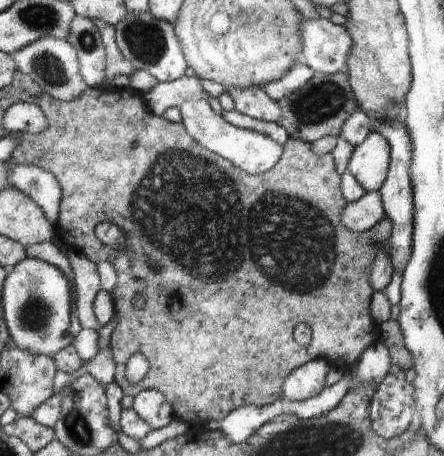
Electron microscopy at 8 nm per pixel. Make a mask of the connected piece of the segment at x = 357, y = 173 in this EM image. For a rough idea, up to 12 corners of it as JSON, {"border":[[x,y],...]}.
{"border":[[376,131],[354,147],[347,171],[369,192],[387,178],[391,148]]}

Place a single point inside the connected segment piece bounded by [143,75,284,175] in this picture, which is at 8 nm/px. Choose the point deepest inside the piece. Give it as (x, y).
(254, 153)

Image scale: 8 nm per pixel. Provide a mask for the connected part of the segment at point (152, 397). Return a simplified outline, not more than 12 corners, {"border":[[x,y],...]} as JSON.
{"border":[[137,394],[132,407],[152,430],[176,417],[164,394]]}

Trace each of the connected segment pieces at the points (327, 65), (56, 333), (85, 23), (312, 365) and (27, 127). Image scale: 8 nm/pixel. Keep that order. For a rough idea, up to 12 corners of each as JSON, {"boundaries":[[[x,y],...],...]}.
{"boundaries":[[[322,17],[300,22],[300,62],[330,76],[346,68],[352,36]],[[24,258],[1,299],[13,345],[53,359],[72,346],[72,282]],[[76,15],[67,40],[88,87],[106,85],[106,46]],[[322,357],[292,370],[282,398],[300,402],[320,394],[331,364]],[[18,99],[6,110],[8,132],[38,134],[48,118],[30,101]]]}

